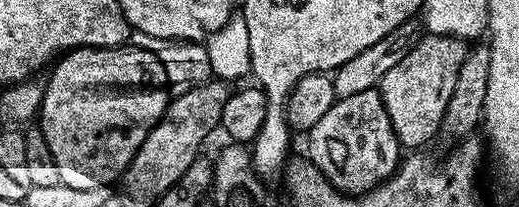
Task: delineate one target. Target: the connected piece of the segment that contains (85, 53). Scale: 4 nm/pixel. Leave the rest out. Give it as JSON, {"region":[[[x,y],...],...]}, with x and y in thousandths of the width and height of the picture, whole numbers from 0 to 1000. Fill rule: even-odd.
{"region":[[[166,222],[127,246],[100,329],[102,353],[92,353],[87,469],[79,498],[75,628],[98,725],[98,763],[106,763],[106,802],[114,802],[118,884],[145,918],[183,918],[216,894],[216,870],[224,850],[227,865],[249,807],[287,633],[318,556],[329,425],[314,309],[299,256],[262,222]]]}

